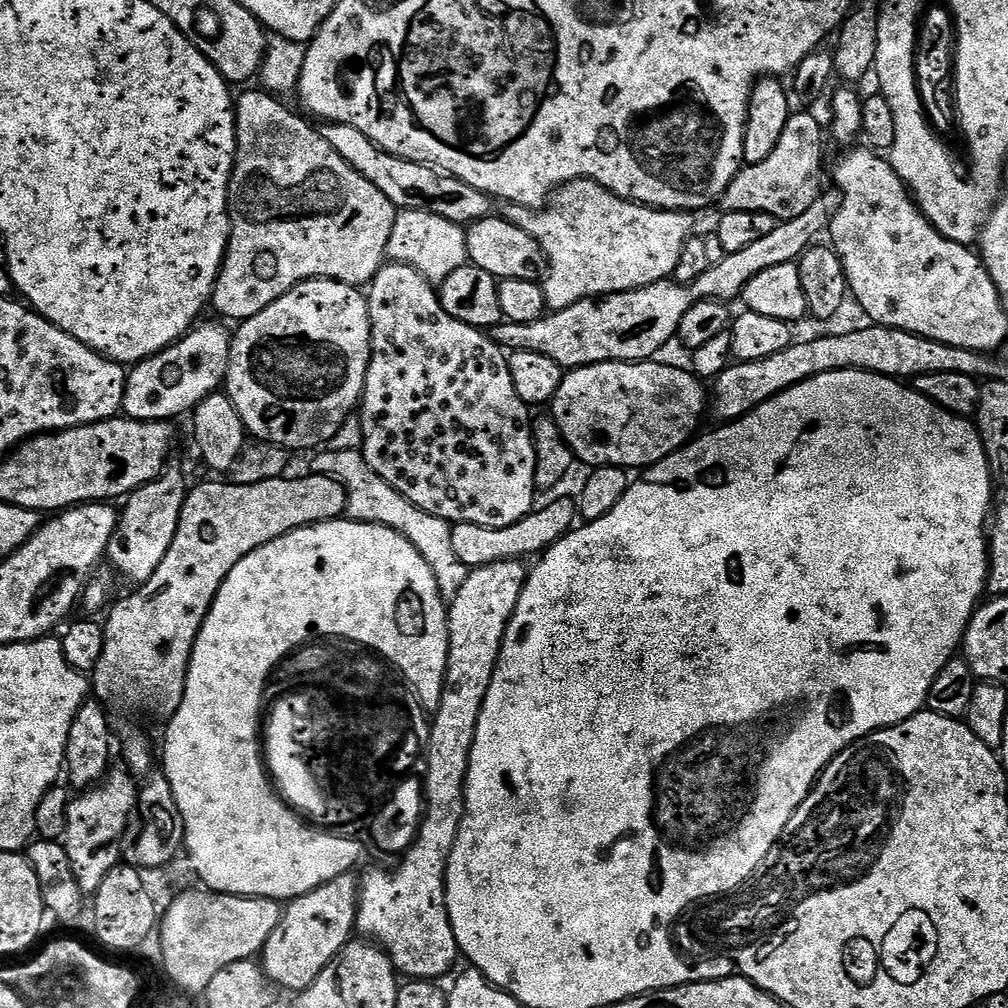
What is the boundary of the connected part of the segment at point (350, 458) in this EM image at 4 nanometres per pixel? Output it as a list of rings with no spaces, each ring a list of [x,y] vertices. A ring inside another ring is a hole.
[[[321,451],[312,460],[311,471],[317,476],[332,476],[344,485],[348,493],[347,519],[361,520],[364,524],[381,524],[393,528],[402,538],[406,538],[426,558],[426,566],[434,570],[434,582],[438,582],[440,596],[445,602],[451,602],[462,590],[470,569],[454,554],[454,538],[452,537],[452,523],[438,518],[434,514],[426,514],[414,502],[407,500],[394,486],[390,486],[381,476],[374,474],[374,470],[366,462],[363,451],[359,452],[329,452]]]

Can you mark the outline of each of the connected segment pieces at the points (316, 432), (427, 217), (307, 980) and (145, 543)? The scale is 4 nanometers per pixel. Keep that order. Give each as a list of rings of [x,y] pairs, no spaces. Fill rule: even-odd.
[[[303,280],[298,286],[294,286],[282,298],[278,298],[266,310],[254,314],[254,318],[243,321],[235,329],[230,350],[230,366],[228,367],[228,379],[226,381],[226,393],[234,402],[234,410],[242,418],[245,429],[252,432],[257,441],[266,444],[275,444],[277,448],[316,448],[327,445],[330,438],[334,438],[338,426],[346,422],[348,417],[357,411],[358,405],[364,395],[364,383],[366,382],[366,370],[372,353],[372,327],[370,326],[370,314],[368,313],[368,301],[365,293],[359,287],[351,284],[343,284],[337,280]]]
[[[406,208],[397,211],[394,218],[394,230],[390,230],[387,259],[418,270],[418,274],[422,274],[422,278],[426,278],[429,284],[439,286],[442,282],[446,282],[446,278],[450,278],[450,274],[454,274],[454,270],[458,270],[462,265],[469,263],[468,234],[465,225],[455,224],[450,222],[450,218],[442,218],[438,214],[430,214],[426,210]]]
[[[352,872],[342,874],[287,905],[280,925],[270,934],[262,953],[264,973],[273,984],[289,988],[292,994],[303,992],[353,939],[360,894],[360,880],[354,877]]]
[[[172,468],[127,497],[126,506],[124,510],[121,509],[118,518],[118,536],[125,541],[124,548],[119,542],[113,542],[108,545],[106,556],[109,561],[112,559],[117,570],[132,585],[145,584],[161,565],[166,551],[173,545],[187,493],[185,478]]]

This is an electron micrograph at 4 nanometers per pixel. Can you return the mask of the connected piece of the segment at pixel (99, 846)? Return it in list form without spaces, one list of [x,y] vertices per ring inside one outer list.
[[[116,766],[99,784],[81,791],[68,806],[68,825],[62,841],[74,878],[86,894],[95,894],[108,873],[121,867],[124,847],[128,844],[128,827],[136,812],[136,780],[127,767]]]

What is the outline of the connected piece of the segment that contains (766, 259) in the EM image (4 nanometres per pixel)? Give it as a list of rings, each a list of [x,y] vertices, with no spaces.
[[[835,190],[821,191],[820,197],[798,218],[777,223],[770,234],[758,238],[746,250],[721,255],[702,278],[689,286],[678,284],[675,279],[659,280],[645,288],[629,292],[615,292],[605,296],[591,296],[566,306],[560,312],[549,311],[538,322],[501,322],[491,329],[493,342],[505,350],[521,352],[530,350],[534,354],[546,354],[554,358],[566,370],[585,368],[588,364],[605,364],[611,360],[648,362],[655,352],[660,352],[679,333],[682,314],[698,300],[732,299],[743,293],[750,281],[758,278],[762,270],[773,266],[796,264],[807,248],[813,247],[820,235],[827,233],[832,219],[840,209],[840,193]]]

